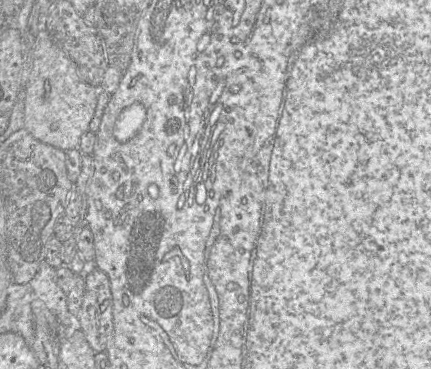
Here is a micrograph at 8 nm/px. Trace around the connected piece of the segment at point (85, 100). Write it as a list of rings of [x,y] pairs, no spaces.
[[[47,29],[37,35],[33,48],[32,68],[25,90],[24,128],[41,142],[62,150],[78,148],[81,136],[89,131],[97,106],[98,89],[79,74],[75,63],[57,44]]]

